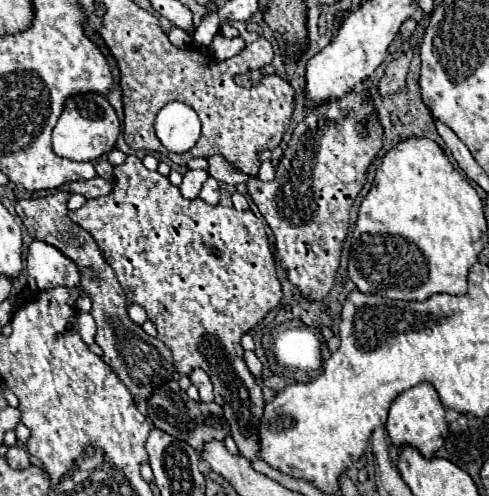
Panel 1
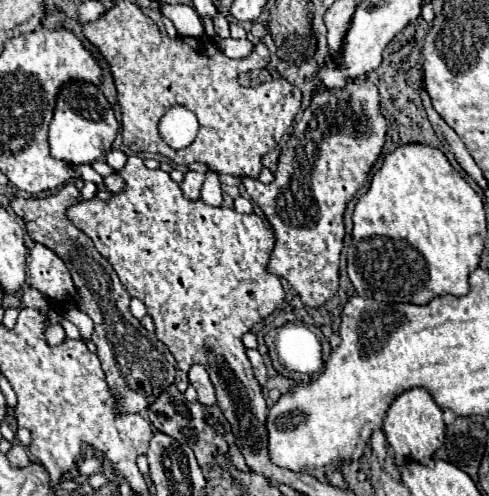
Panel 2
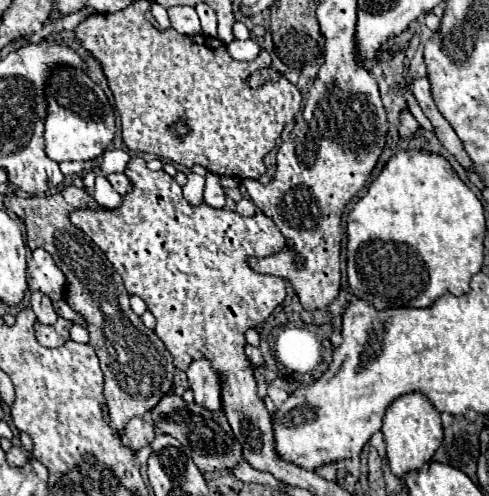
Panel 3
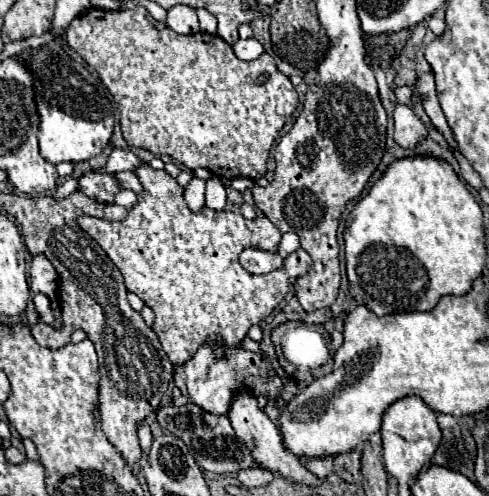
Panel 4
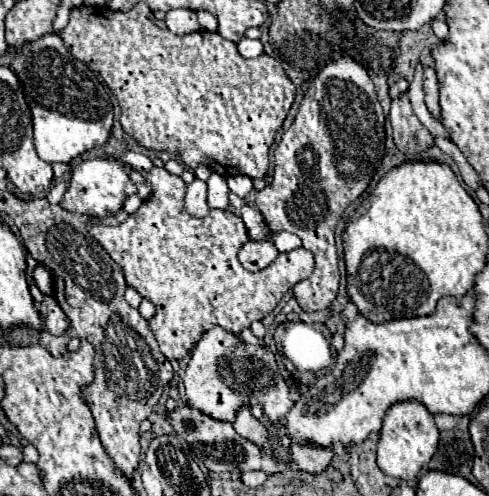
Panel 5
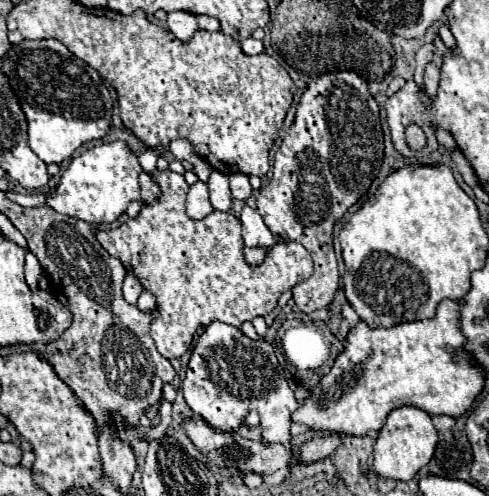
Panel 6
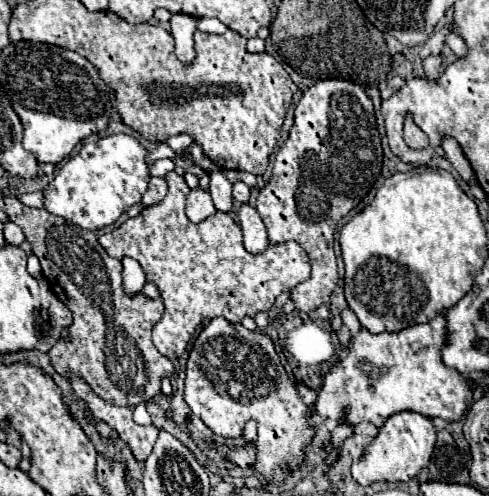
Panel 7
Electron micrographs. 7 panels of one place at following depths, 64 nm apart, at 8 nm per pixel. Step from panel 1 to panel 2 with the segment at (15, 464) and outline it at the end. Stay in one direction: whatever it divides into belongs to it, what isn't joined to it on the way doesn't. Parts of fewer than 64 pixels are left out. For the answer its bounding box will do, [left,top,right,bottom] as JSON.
[6,444,30,468]

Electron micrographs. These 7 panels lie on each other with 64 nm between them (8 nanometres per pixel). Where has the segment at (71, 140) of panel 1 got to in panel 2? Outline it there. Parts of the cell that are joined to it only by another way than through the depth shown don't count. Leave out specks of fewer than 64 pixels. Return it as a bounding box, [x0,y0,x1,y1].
[48,84,120,164]

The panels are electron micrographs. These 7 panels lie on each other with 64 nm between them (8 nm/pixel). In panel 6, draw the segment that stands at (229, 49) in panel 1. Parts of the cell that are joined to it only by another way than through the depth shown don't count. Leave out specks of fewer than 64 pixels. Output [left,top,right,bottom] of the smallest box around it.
[242,38,264,56]

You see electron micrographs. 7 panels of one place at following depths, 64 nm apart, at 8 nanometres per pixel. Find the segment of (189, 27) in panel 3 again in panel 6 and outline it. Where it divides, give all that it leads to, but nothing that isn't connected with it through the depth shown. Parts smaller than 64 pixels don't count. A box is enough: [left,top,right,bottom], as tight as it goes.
[168,12,198,40]

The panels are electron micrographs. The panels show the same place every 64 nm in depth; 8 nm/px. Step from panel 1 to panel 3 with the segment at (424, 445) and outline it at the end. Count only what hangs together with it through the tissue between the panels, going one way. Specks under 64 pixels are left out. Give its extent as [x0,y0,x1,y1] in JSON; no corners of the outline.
[382,392,444,478]

